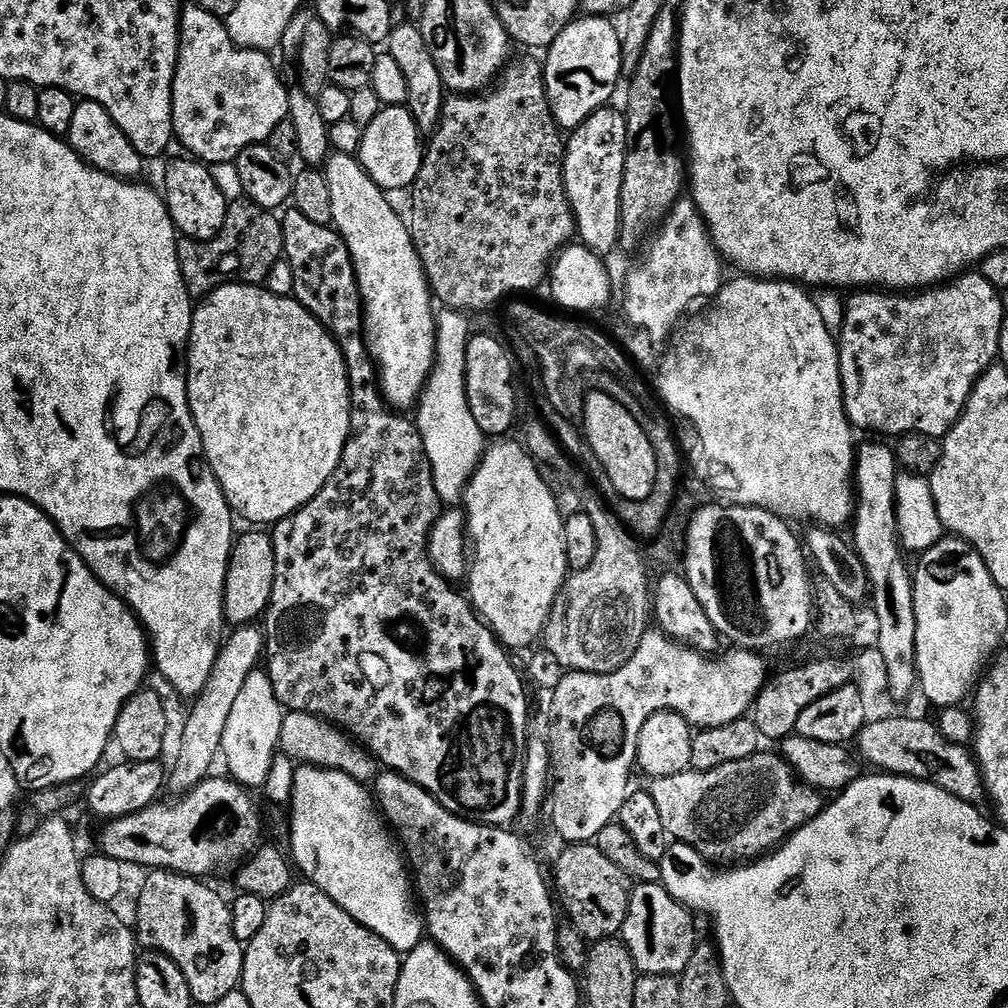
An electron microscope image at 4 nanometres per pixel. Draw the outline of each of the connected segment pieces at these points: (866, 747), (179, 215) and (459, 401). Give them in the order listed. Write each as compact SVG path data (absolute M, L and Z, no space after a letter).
M892 716L889 720L876 720L873 724L871 721L865 723L864 729L860 731L859 744L859 759L865 765L873 764L876 767L873 769L881 773L930 780L947 793L969 802L977 799L976 791L981 791L982 777L975 755L967 747L947 742L932 720Z
M195 159L176 160L164 172L162 195L168 204L170 218L176 223L177 233L190 240L212 240L224 229L230 203L209 165Z
M435 364L414 412L425 452L433 472L437 496L445 505L456 506L464 499L464 490L475 474L486 451L486 436L478 428L467 404L466 386L460 388L460 372L448 364Z

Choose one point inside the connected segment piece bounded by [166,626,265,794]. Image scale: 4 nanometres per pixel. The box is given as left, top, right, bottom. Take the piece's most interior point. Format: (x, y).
(203, 727)

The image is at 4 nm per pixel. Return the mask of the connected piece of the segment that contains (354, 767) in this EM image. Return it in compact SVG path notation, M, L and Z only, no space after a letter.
M289 711L282 722L280 748L283 755L300 764L312 764L316 768L338 770L361 782L375 781L378 764L363 744L357 742L347 731L341 730L321 716Z

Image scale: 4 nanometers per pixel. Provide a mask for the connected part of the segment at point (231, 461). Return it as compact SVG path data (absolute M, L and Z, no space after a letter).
M223 284L221 288L213 290L209 296L203 297L202 302L195 305L192 314L192 332L188 335L188 351L186 353L186 367L188 370L188 401L190 402L190 410L192 411L192 417L196 423L196 429L198 434L202 438L202 446L204 447L204 453L208 459L208 464L214 470L214 474L218 478L220 488L224 491L224 497L228 499L228 505L232 507L233 513L237 517L240 516L244 520L249 520L249 525L252 526L273 526L279 523L280 520L286 518L288 515L292 515L298 512L300 508L306 506L311 499L313 499L322 489L326 486L326 482L330 481L330 476L334 474L335 468L338 466L340 459L343 456L343 450L347 445L348 436L351 434L351 388L348 385L348 370L347 362L344 361L343 352L339 345L336 343L336 339L320 324L318 318L314 317L300 305L299 301L293 299L291 295L275 296L272 292L267 292L267 287L258 284Z

